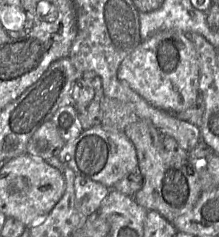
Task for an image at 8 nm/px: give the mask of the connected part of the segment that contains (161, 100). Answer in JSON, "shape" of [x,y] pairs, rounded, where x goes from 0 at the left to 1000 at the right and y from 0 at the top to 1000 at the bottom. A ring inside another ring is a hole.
{"shape":[[[731,131],[644,173],[553,262],[534,325],[694,447],[785,481],[868,456],[909,401],[900,219],[858,152],[817,131]]]}

